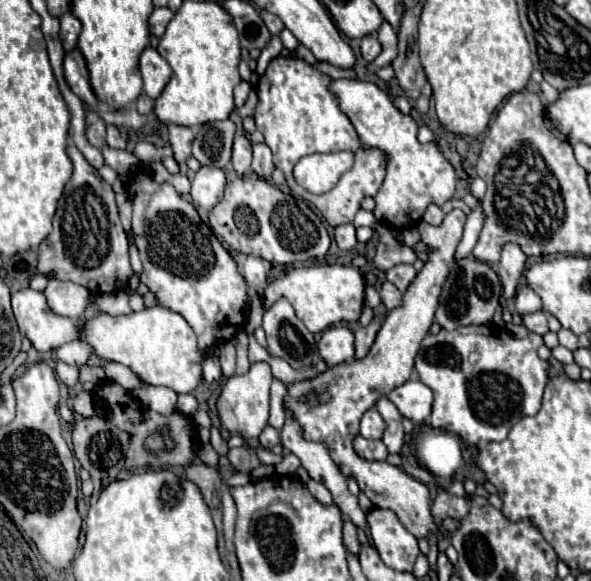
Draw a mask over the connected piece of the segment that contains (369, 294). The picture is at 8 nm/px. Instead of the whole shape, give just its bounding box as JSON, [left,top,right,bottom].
[364,286,381,309]

